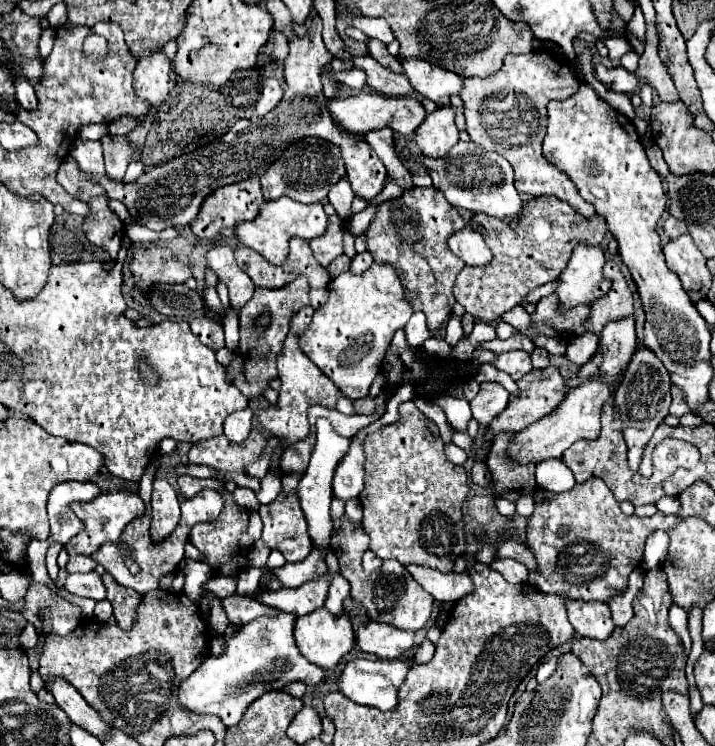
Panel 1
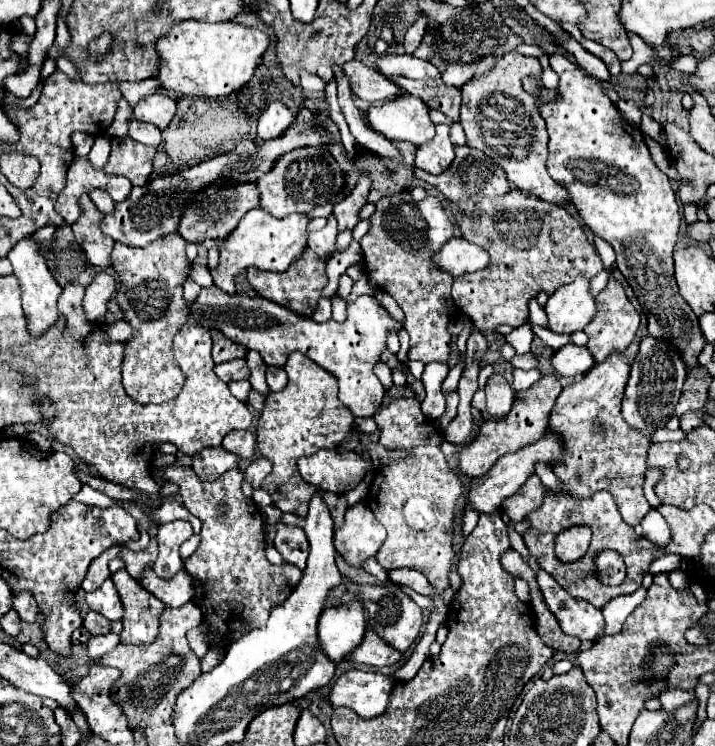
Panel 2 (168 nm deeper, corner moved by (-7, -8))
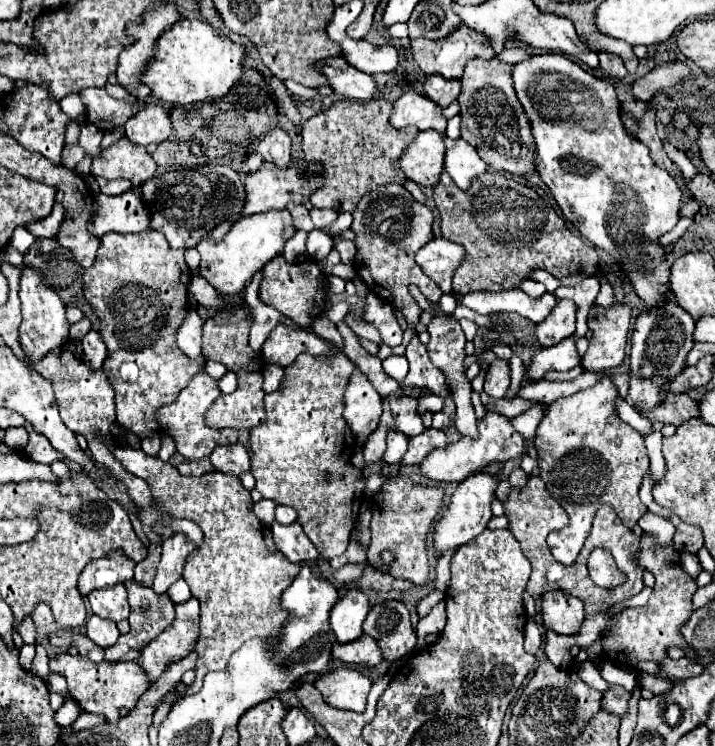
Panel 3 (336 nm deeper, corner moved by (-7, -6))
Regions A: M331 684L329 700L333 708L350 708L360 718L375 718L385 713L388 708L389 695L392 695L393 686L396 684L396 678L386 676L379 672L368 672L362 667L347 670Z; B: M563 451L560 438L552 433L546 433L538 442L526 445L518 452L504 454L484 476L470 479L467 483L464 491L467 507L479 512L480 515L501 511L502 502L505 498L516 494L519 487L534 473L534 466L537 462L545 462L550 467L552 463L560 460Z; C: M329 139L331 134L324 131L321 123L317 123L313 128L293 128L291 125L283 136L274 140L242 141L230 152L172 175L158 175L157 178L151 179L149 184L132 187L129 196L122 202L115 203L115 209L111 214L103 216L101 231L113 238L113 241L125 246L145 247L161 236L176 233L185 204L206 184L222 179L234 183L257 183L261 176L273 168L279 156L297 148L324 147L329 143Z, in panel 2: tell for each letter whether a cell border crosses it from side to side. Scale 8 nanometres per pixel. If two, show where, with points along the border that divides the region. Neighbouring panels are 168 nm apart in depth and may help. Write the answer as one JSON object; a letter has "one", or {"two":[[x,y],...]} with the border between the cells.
{"A":"one","B":"one","C":"one"}

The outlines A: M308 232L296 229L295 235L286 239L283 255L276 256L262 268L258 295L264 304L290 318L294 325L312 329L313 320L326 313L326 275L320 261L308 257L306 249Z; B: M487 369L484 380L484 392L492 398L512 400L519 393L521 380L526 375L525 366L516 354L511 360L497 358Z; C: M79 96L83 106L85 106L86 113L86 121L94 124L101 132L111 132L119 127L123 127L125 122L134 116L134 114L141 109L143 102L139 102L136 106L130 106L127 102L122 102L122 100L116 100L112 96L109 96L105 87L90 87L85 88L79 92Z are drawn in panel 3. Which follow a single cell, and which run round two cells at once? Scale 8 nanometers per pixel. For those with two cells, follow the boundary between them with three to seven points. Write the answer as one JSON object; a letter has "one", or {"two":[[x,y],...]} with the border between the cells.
{"A":{"two":[[281,255],[291,262],[305,256],[307,257]]},"B":{"two":[[509,361],[510,381],[504,395],[505,397]]},"C":"one"}

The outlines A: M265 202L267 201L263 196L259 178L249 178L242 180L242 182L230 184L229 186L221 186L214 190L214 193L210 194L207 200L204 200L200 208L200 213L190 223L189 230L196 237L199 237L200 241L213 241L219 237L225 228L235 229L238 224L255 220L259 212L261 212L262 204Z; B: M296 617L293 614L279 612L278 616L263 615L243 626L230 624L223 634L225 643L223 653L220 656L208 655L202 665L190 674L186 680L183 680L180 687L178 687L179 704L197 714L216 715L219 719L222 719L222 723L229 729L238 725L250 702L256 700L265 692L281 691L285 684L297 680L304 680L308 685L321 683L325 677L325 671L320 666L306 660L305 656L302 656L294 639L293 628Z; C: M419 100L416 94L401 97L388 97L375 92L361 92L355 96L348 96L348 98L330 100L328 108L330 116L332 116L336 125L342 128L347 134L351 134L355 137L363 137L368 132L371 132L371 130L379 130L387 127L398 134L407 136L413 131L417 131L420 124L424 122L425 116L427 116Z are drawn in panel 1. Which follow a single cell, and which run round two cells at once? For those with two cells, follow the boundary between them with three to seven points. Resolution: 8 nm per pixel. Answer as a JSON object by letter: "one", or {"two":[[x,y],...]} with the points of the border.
{"A":"one","B":"one","C":"one"}

